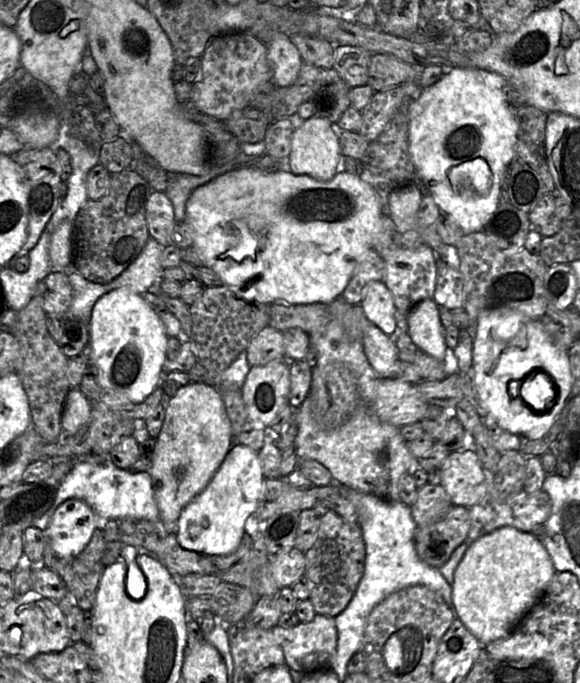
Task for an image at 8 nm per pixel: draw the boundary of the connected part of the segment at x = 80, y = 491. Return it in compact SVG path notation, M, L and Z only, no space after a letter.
M111 461L103 464L78 462L59 485L52 506L42 516L35 519L31 526L45 531L55 510L66 500L72 498L85 501L103 520L158 521L160 519L149 472L130 472L117 467Z

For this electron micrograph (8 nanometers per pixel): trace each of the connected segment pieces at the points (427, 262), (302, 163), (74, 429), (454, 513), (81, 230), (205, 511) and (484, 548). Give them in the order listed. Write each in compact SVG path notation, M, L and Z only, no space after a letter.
M422 244L413 249L402 247L384 260L385 275L383 282L390 290L398 310L408 313L422 300L433 298L438 269L434 252L428 245Z
M315 117L307 119L295 129L287 168L296 175L309 175L320 181L328 181L343 171L341 170L343 157L339 136L332 123L324 118Z
M72 388L66 397L61 417L64 434L78 433L89 421L92 402L79 388Z
M453 506L440 521L417 528L415 546L418 557L428 566L439 569L450 559L454 550L467 540L470 526L471 519L469 508Z
M131 169L111 174L107 193L98 200L87 200L74 220L74 257L72 269L86 280L106 284L119 276L142 252L150 238L146 222L148 200L154 191L146 180Z
M234 443L208 485L182 510L176 523L181 547L207 556L233 553L246 532L246 522L265 494L265 481L258 451Z
M504 526L472 542L454 573L452 604L456 617L485 647L505 638L542 598L556 574L543 543L530 532Z

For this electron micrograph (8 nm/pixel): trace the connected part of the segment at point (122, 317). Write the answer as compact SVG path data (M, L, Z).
M126 287L112 290L95 303L89 323L89 344L99 383L106 393L142 402L156 387L166 359L168 336L158 314L142 295Z

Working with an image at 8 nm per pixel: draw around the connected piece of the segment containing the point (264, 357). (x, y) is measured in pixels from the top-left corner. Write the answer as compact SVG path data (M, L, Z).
M267 326L250 341L247 360L252 366L264 366L275 359L286 357L283 332Z

